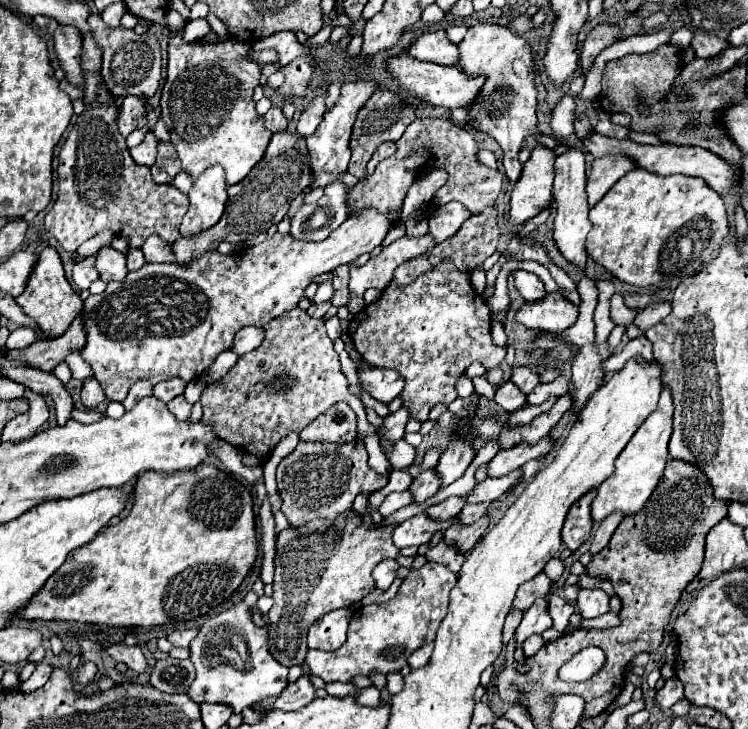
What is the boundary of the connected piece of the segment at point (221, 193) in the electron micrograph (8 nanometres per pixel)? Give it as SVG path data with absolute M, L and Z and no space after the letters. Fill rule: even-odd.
M213 165L199 179L195 179L189 191L189 201L189 211L179 228L186 237L203 231L201 227L211 227L221 219L227 201L227 183L221 167Z

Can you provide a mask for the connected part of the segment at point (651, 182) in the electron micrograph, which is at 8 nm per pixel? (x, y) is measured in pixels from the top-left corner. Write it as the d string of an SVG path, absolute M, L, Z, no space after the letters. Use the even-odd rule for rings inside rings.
M635 167L621 177L613 185L613 191L607 191L607 195L589 209L589 221L593 227L585 243L587 255L609 269L617 279L635 287L657 287L667 277L693 275L707 261L717 257L725 239L729 237L725 203L703 179L685 175L661 177L641 167Z

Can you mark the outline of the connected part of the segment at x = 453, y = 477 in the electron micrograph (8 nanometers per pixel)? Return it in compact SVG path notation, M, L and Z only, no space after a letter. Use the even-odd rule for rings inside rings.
M451 443L443 451L439 465L435 467L435 475L439 477L441 487L447 487L453 481L457 481L465 473L465 469L473 461L473 457L475 457L475 453L469 447L469 443L465 443L465 445L463 443Z

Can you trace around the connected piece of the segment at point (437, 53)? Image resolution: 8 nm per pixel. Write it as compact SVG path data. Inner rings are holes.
M427 31L411 41L407 55L419 61L431 61L437 65L455 65L457 63L457 45L449 43L445 31Z

